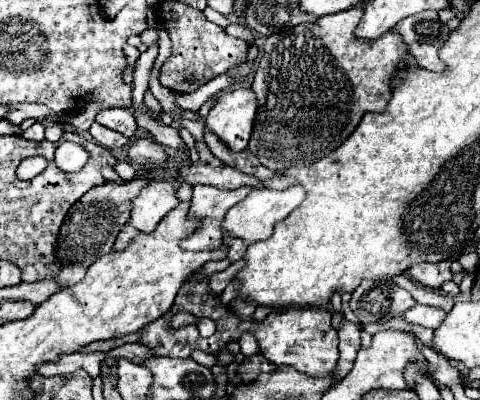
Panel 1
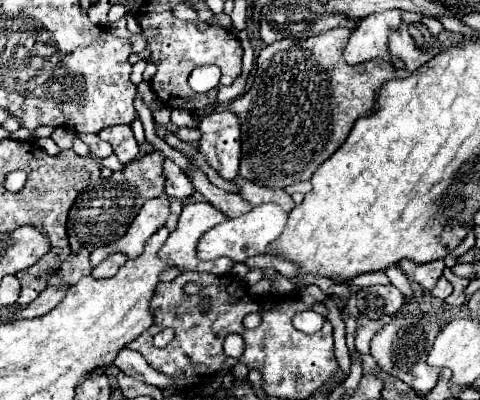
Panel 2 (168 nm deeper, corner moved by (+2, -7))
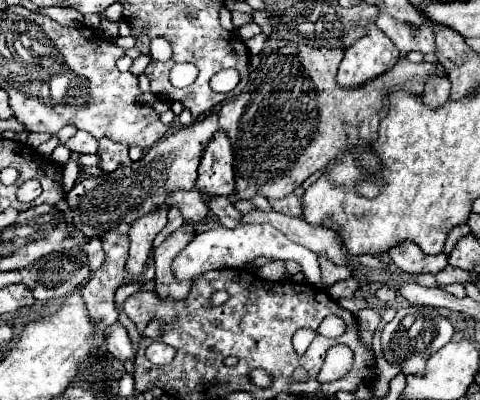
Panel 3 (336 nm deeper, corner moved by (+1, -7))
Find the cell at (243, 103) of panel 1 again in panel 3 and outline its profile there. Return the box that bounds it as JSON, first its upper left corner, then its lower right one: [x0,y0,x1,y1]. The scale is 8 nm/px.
[195,131,235,197]

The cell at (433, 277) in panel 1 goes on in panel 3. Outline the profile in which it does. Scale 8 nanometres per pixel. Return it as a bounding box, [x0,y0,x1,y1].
[389,241,447,273]

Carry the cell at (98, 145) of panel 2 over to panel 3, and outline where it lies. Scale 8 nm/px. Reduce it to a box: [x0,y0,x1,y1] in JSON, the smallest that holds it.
[65,131,97,153]

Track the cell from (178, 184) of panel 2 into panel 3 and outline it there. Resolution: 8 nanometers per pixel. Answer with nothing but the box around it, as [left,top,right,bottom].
[165,191,209,223]

